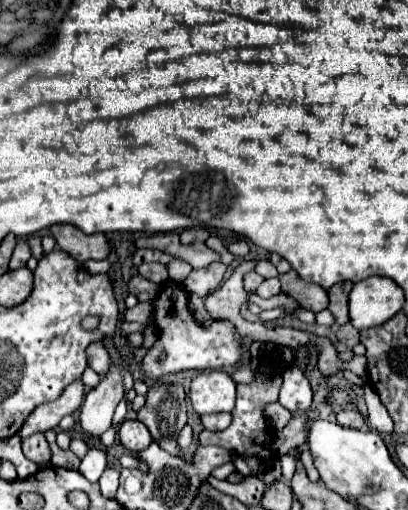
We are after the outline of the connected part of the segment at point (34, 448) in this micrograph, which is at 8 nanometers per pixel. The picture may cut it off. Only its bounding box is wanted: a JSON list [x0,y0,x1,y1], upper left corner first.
[22,433,52,465]

